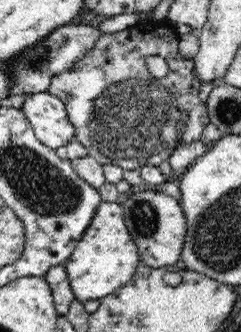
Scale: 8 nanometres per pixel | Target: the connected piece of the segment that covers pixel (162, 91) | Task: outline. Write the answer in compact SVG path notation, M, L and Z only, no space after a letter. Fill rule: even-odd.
M167 18L139 21L119 34L100 37L79 62L53 77L48 92L65 103L74 138L87 149L91 158L102 165L120 166L124 171L157 167L183 144L204 140L203 129L210 123L208 108L197 96L201 84L193 71L195 63L181 55L180 38L176 26ZM149 56L164 58L169 67L166 76L156 78L151 75L145 61Z

